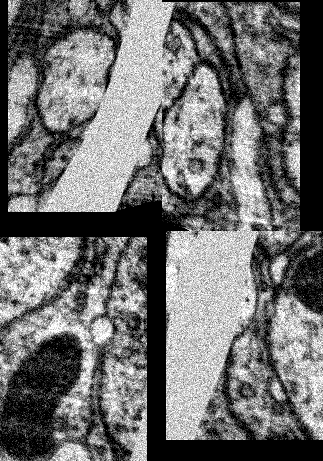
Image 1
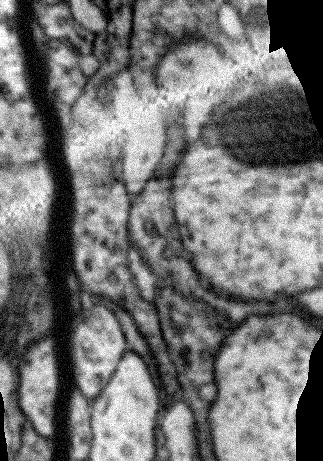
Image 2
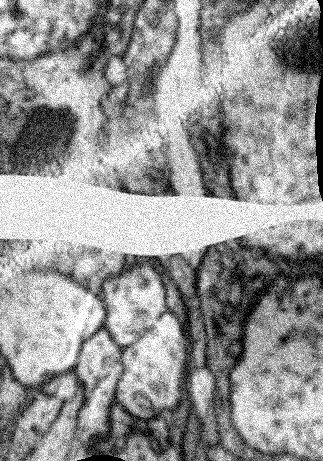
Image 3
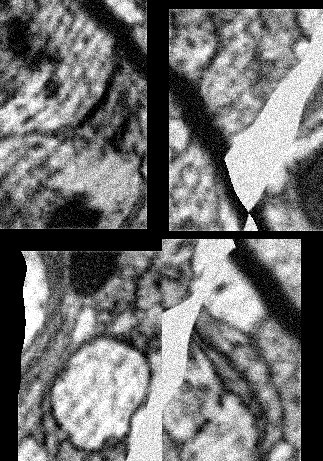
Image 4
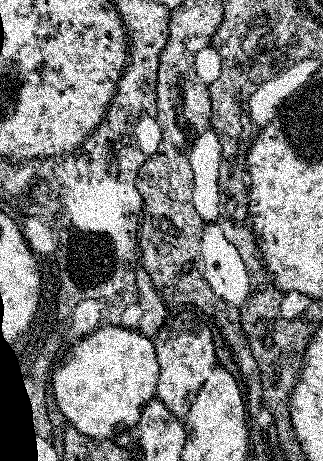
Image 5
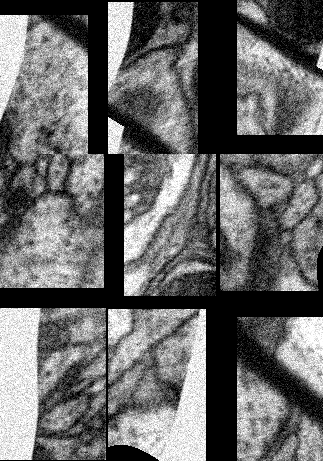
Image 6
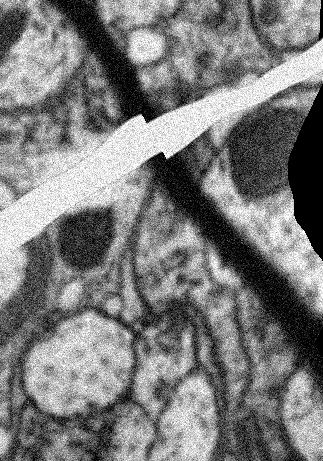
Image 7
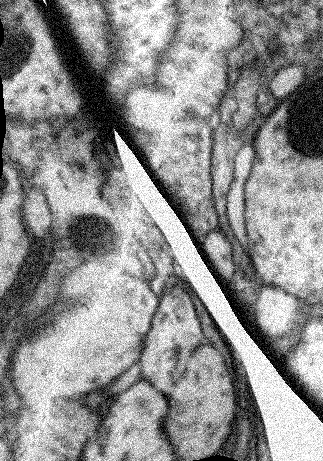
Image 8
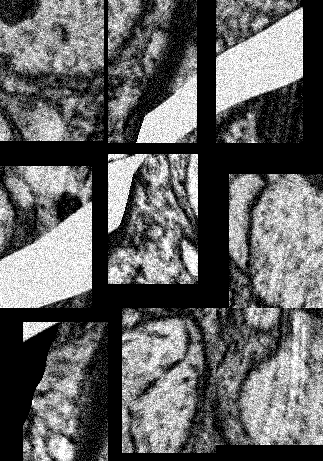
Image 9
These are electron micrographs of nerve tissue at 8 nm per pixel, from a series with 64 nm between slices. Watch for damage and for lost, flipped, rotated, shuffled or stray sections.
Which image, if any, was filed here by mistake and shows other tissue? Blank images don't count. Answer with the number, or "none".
6

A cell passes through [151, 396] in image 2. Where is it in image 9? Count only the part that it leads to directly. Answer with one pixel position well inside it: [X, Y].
[164, 406]

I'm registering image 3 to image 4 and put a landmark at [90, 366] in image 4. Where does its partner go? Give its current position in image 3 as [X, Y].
[41, 293]

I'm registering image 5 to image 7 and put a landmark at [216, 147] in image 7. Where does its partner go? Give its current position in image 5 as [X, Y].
[263, 122]

